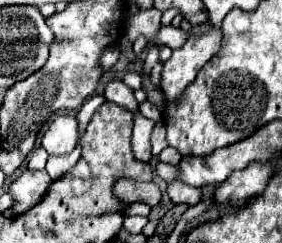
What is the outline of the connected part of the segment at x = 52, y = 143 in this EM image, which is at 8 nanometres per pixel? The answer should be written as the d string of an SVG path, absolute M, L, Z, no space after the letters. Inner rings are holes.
M69 115L57 116L41 140L41 146L49 154L57 156L73 152L75 144L77 144L77 120Z

